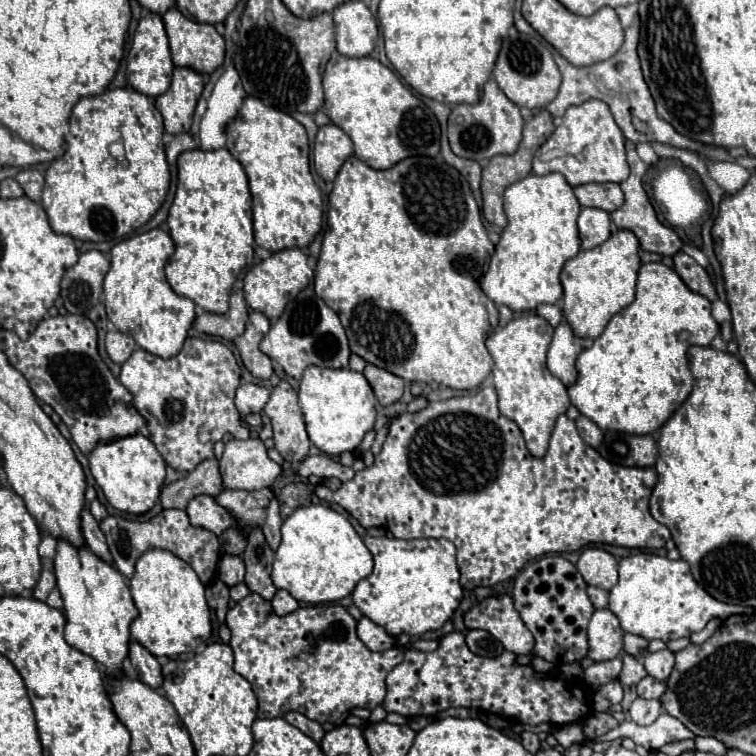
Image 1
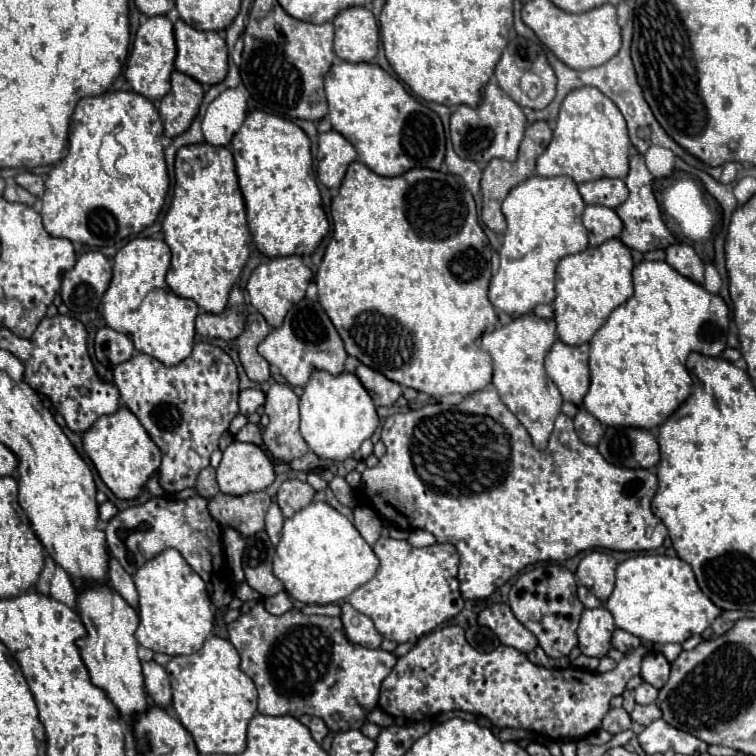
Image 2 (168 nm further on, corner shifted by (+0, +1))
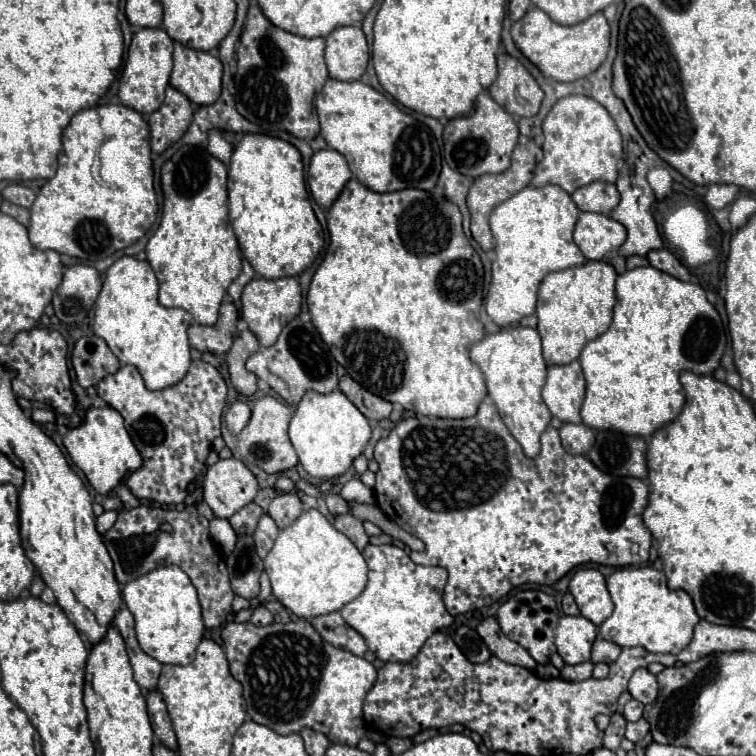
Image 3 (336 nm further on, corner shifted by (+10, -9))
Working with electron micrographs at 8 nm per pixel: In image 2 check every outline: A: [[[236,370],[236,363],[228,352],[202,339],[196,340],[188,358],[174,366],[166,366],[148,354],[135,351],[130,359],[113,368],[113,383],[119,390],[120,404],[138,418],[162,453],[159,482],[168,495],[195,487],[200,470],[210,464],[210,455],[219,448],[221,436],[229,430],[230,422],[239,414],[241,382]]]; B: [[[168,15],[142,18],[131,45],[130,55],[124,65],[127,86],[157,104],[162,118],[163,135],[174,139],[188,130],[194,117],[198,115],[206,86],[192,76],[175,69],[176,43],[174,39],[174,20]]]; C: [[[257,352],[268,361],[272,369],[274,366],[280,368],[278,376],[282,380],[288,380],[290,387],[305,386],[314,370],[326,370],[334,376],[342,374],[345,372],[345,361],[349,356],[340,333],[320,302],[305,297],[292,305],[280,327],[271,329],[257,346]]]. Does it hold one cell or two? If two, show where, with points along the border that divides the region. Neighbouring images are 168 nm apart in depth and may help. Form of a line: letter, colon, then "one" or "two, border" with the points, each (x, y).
A: one
B: two, border (175, 69), (170, 74), (169, 89), (157, 104)
C: one

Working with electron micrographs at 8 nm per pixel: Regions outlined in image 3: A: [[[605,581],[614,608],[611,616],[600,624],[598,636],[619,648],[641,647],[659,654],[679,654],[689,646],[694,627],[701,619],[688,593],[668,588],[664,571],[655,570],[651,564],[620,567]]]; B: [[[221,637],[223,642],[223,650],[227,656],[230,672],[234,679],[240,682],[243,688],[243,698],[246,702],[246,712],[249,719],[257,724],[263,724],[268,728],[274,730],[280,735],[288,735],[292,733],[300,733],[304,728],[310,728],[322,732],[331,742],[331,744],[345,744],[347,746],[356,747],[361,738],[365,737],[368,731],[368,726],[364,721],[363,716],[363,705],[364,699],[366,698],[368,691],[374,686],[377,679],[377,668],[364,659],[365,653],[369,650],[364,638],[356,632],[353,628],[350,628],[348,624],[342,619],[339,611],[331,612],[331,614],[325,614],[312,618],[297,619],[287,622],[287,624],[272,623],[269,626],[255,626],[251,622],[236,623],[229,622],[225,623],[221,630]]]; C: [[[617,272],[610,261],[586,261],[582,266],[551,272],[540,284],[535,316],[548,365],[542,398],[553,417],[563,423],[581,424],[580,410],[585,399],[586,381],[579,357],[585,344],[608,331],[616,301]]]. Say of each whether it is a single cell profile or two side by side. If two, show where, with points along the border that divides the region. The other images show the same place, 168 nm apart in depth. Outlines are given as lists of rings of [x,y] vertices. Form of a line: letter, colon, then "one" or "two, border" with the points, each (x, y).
A: one
B: two, border (309, 620), (315, 631), (325, 641), (348, 649), (362, 657)
C: two, border (578, 361), (572, 360), (568, 363), (548, 365)

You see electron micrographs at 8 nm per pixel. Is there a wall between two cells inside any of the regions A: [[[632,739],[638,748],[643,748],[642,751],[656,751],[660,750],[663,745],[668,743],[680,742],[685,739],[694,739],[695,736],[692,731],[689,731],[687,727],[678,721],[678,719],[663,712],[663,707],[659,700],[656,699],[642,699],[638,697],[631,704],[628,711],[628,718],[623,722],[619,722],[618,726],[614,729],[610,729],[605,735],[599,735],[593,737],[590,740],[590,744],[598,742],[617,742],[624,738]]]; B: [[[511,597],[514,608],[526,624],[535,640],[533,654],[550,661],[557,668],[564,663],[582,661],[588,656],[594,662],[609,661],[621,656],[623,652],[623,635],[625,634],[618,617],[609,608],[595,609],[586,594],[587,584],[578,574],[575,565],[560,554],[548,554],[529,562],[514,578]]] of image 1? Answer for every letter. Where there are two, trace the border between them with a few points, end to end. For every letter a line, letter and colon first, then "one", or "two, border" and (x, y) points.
A: two, border (662, 711), (652, 722), (644, 725), (638, 724), (628, 716)
B: two, border (595, 609), (586, 627), (587, 655)

